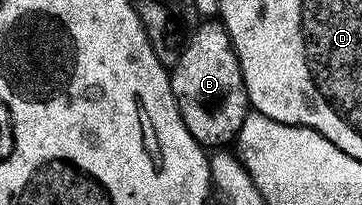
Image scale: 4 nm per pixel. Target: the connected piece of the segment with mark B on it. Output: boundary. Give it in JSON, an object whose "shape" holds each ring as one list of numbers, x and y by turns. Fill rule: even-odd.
{"shape":[[204,20,193,29,176,65,171,67,170,77,178,112,190,136,205,148,224,148,235,143,250,107,242,68,223,22]]}

